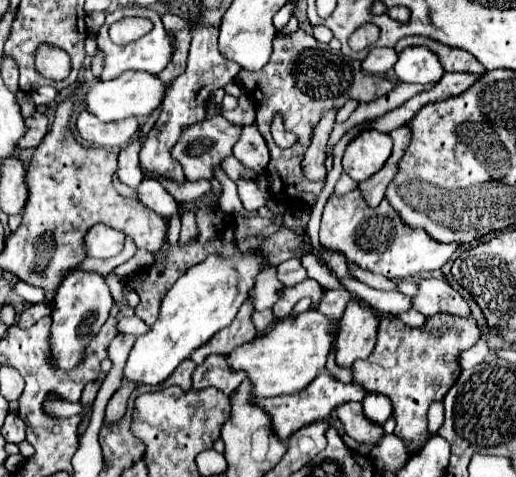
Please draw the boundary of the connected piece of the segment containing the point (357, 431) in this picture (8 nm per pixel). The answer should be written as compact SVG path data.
M349 401L347 405L339 405L335 411L339 421L345 427L345 433L349 437L353 437L355 441L367 443L367 445L377 445L379 439L383 437L381 427L375 427L373 423L367 423L367 419L361 411L361 403Z

